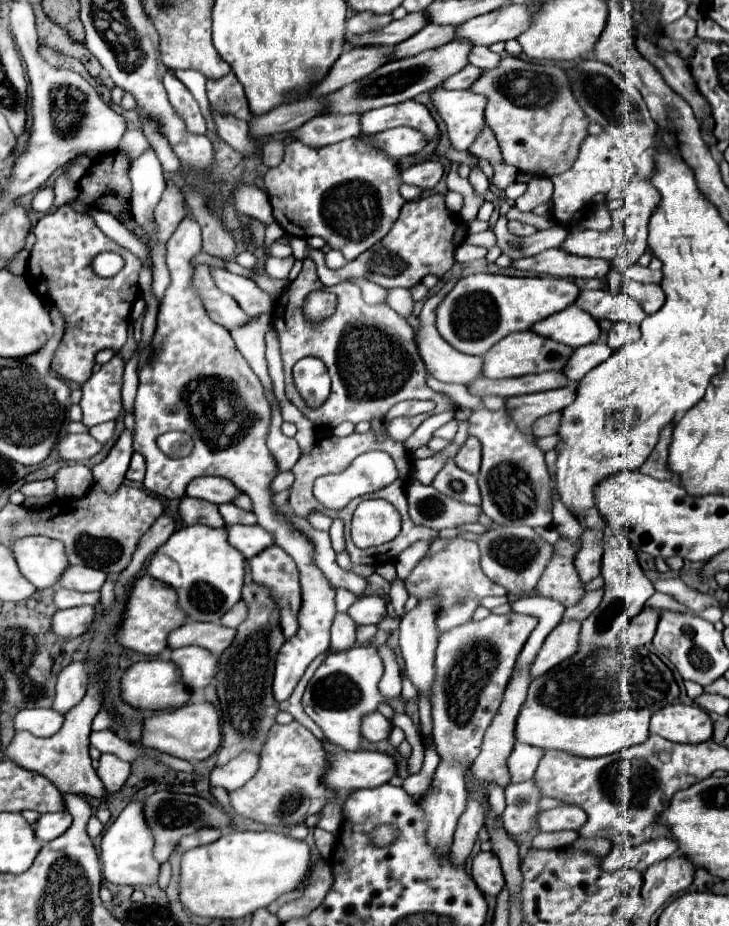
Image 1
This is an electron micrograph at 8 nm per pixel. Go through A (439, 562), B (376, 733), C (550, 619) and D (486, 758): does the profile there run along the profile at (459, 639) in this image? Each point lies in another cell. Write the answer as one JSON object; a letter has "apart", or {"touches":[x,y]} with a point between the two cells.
{"A":{"touches":[455,626]},"B":"apart","C":{"touches":[529,634]},"D":{"touches":[492,719]}}

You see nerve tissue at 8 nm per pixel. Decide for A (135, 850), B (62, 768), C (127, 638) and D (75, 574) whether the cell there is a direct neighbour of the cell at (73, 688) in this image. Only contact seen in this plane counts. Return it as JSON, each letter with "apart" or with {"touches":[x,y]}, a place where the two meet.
{"A":"apart","B":{"touches":[83,696]},"C":"apart","D":"apart"}

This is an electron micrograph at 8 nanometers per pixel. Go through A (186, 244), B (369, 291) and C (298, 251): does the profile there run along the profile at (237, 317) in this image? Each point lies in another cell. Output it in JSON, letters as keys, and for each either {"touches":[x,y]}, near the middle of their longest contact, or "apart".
{"A":{"touches":[203,304]},"B":"apart","C":"apart"}

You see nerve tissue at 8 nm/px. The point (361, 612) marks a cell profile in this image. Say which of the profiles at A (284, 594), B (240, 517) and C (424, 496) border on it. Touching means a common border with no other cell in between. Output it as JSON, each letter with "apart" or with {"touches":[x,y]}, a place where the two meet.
{"A":"apart","B":"apart","C":"apart"}

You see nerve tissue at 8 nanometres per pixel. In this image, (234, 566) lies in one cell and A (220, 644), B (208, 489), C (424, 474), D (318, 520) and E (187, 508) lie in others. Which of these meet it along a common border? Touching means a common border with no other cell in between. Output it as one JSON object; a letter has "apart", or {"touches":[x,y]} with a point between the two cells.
{"A":{"touches":[204,621]},"B":"apart","C":"apart","D":"apart","E":{"touches":[206,524]}}

